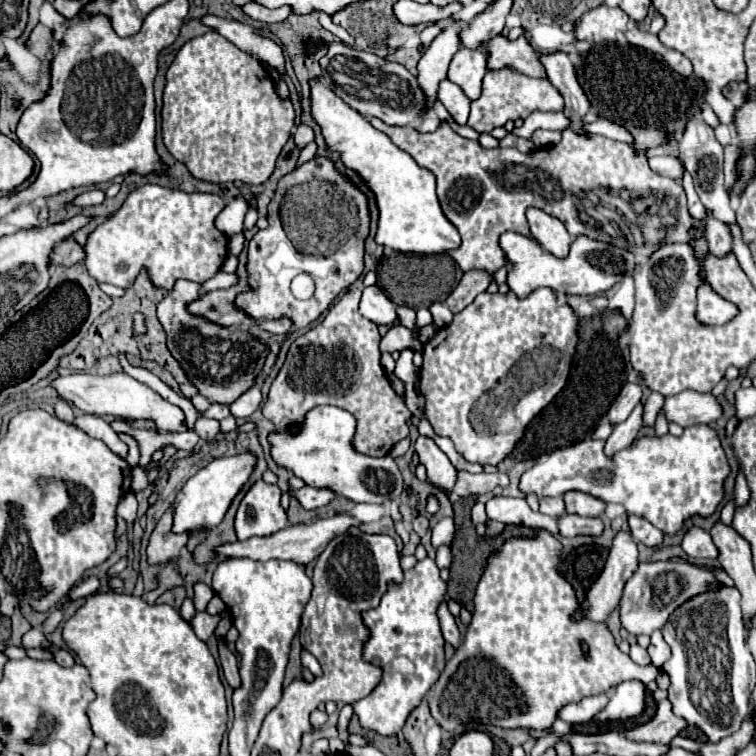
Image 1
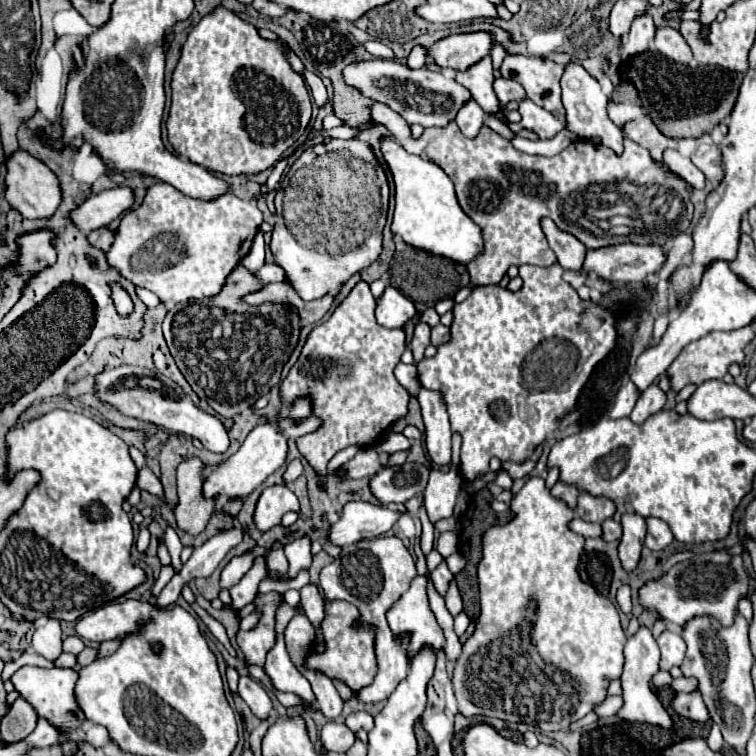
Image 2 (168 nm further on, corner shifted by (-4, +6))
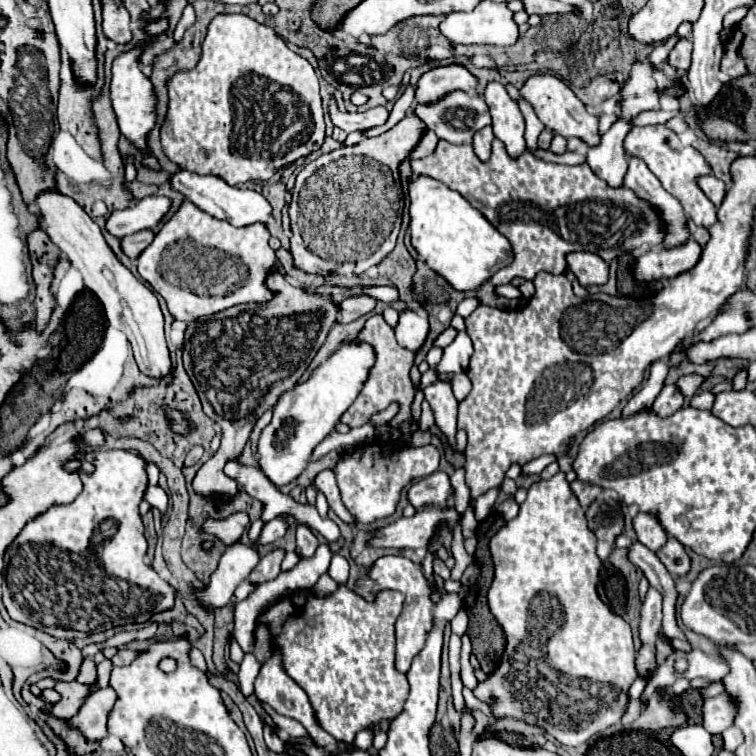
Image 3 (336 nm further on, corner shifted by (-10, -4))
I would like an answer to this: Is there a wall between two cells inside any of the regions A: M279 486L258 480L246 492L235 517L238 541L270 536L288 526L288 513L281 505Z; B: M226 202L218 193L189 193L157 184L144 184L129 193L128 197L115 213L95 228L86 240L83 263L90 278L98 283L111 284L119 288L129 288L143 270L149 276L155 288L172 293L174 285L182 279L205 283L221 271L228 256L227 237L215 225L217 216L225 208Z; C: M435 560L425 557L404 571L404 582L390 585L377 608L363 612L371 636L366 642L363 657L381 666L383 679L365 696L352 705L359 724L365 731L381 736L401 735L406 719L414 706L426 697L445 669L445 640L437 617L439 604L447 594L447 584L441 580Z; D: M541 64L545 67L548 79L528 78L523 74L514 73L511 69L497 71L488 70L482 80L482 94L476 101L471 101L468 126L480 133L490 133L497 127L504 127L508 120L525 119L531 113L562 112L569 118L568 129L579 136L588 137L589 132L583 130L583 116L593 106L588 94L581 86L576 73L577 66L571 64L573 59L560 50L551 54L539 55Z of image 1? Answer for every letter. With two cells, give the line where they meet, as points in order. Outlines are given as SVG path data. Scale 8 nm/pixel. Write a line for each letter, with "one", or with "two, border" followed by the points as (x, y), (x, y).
A: one
B: one
C: one
D: two, border (548, 78), (548, 81), (558, 91), (563, 100), (563, 110)

